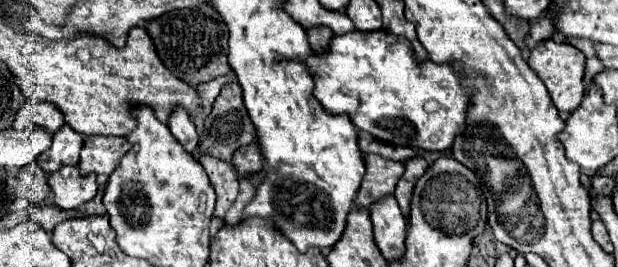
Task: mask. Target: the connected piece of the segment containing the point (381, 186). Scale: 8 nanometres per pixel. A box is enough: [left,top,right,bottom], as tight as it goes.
[354,155,404,209]

